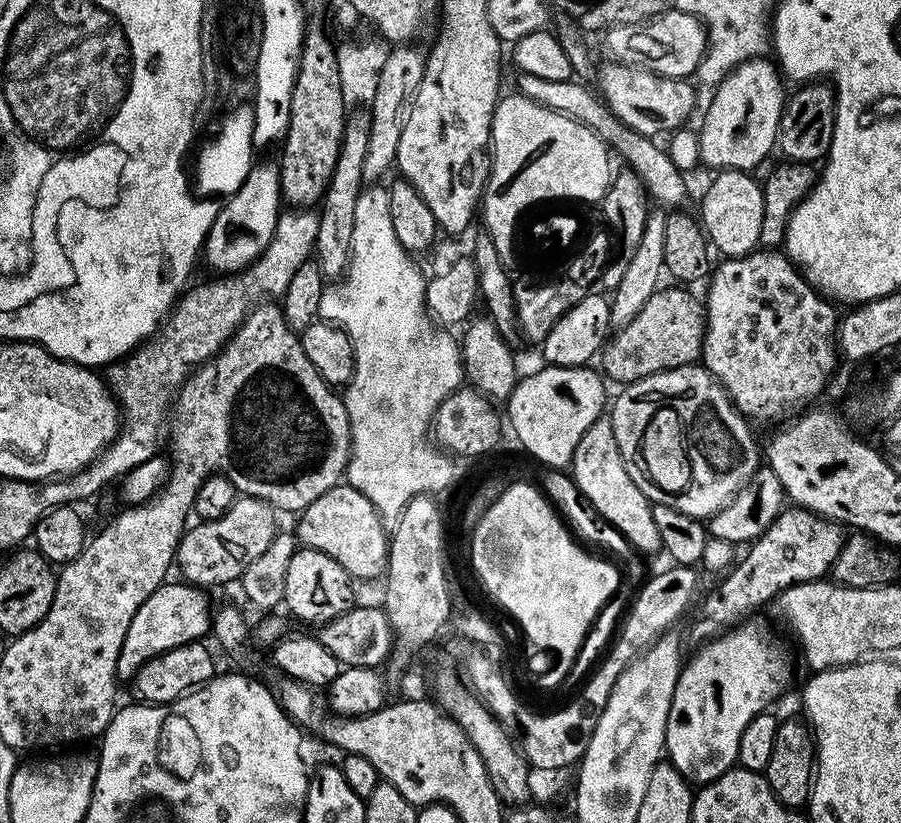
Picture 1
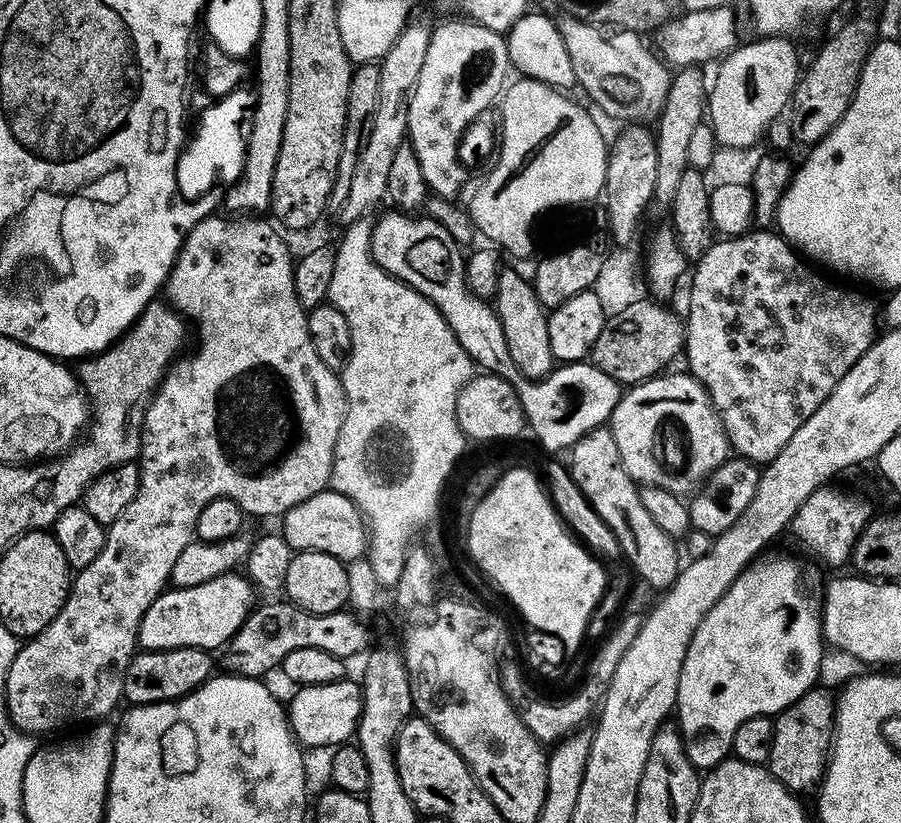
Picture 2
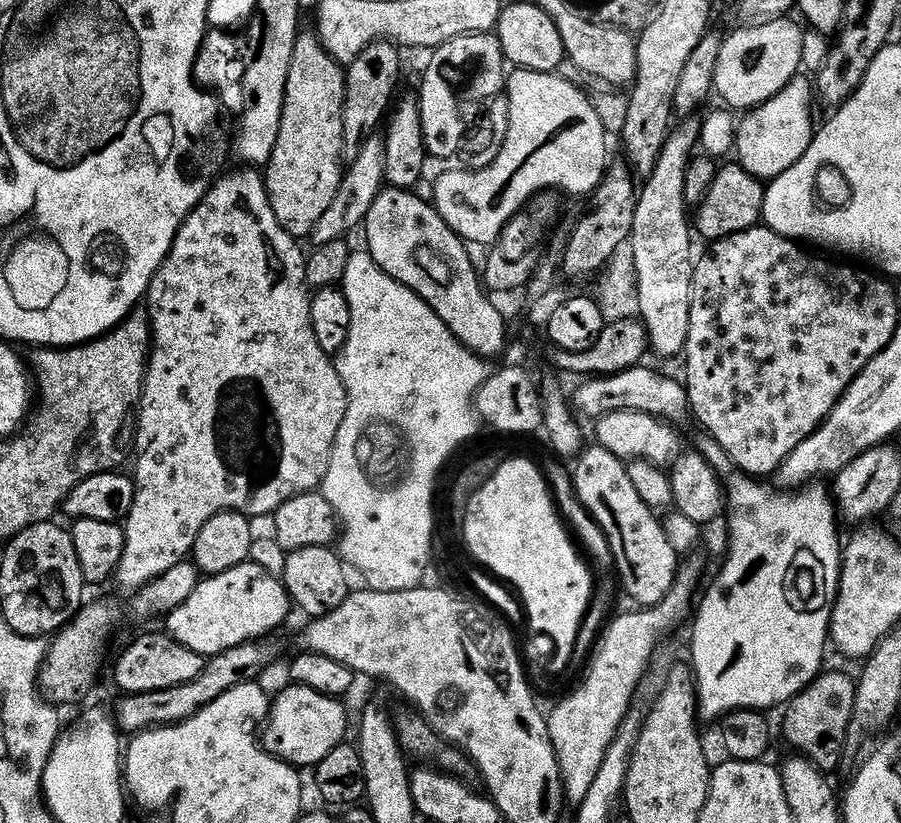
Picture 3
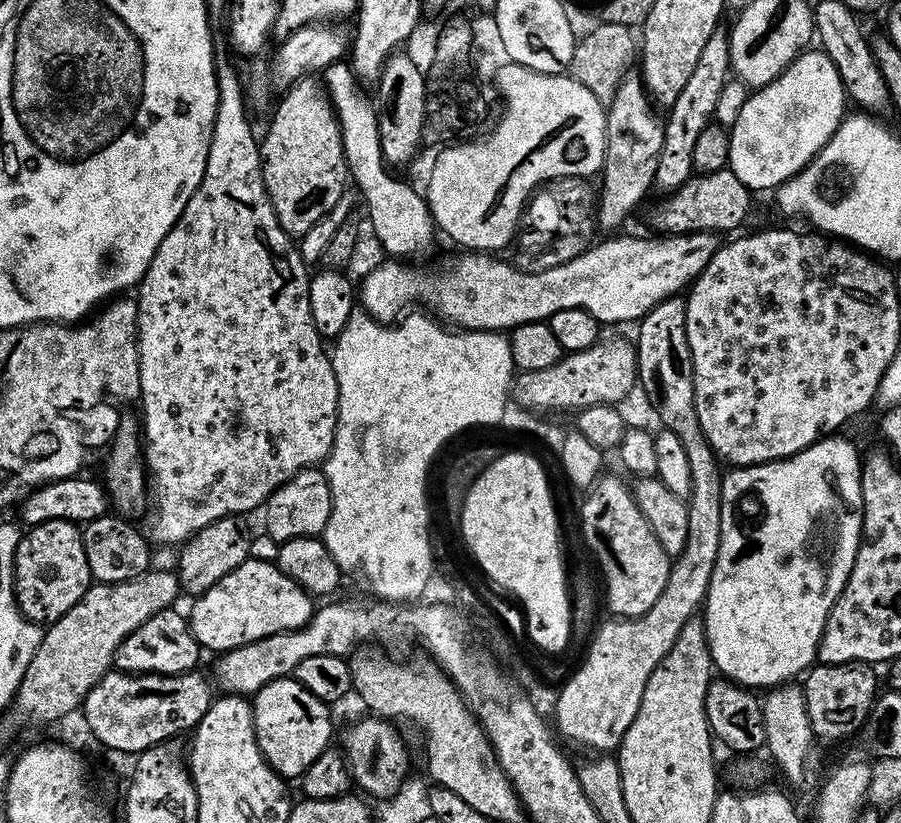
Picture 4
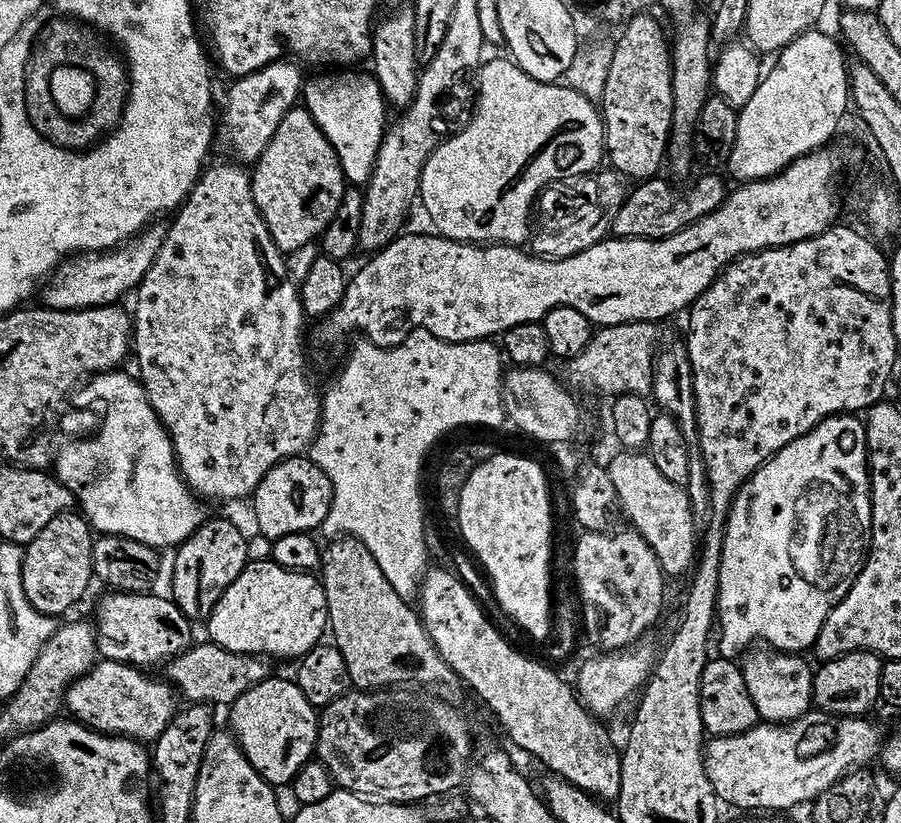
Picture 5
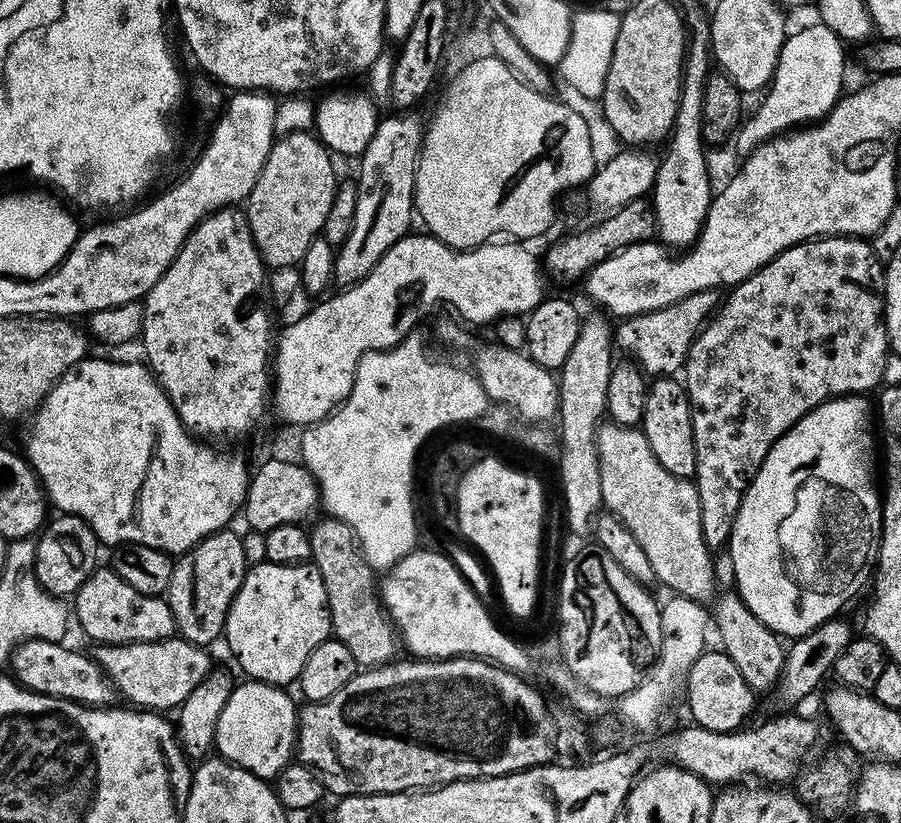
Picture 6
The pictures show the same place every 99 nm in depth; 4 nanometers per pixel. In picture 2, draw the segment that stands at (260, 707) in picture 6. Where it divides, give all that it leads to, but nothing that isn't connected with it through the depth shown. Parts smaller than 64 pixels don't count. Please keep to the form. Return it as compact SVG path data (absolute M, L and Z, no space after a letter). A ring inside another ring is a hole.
M345 678L322 686L300 686L295 689L292 701L287 701L288 725L292 734L305 749L324 748L327 744L339 746L355 737L356 727L362 714L364 699L359 683Z

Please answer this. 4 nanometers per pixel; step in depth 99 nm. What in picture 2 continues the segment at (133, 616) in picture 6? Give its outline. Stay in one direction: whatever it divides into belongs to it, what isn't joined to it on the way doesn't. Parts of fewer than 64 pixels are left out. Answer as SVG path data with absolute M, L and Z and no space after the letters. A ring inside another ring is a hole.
M171 648L170 650L137 651L132 657L124 679L123 699L129 705L161 704L167 700L179 700L200 687L213 675L211 651L203 648Z

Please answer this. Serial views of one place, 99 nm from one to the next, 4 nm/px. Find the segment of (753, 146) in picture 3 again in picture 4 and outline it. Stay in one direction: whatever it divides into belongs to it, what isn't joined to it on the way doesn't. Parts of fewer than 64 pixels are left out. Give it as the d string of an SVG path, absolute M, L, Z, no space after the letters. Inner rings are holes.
M820 48L805 49L774 82L755 89L745 100L735 124L729 129L731 138L729 168L737 175L738 180L749 188L749 191L773 191L790 177L796 176L820 152L843 120L846 114L844 106L847 104L847 92L842 86L837 67L829 56Z

